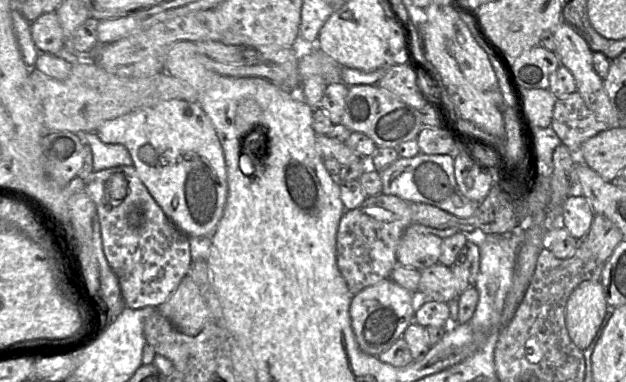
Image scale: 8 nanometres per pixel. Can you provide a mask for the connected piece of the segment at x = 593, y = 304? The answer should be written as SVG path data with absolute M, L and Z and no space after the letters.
M584 281L570 294L565 309L565 325L572 342L584 351L597 334L607 311L600 281Z

